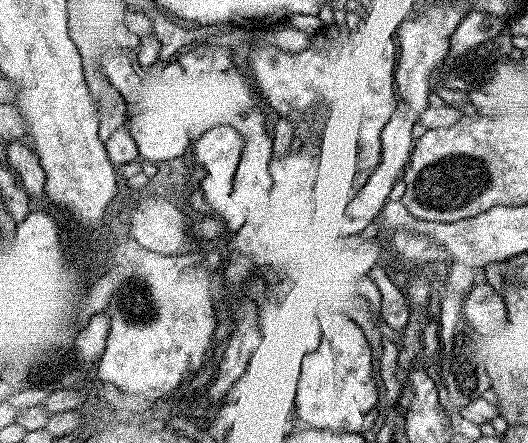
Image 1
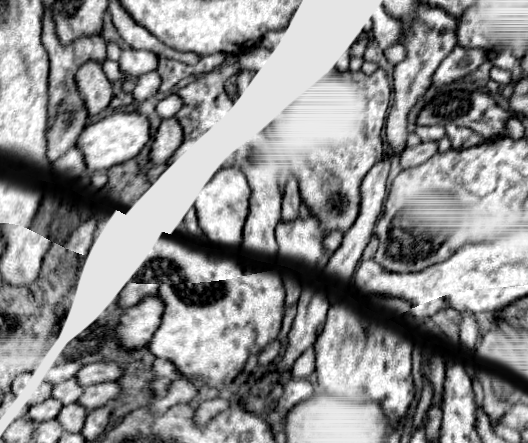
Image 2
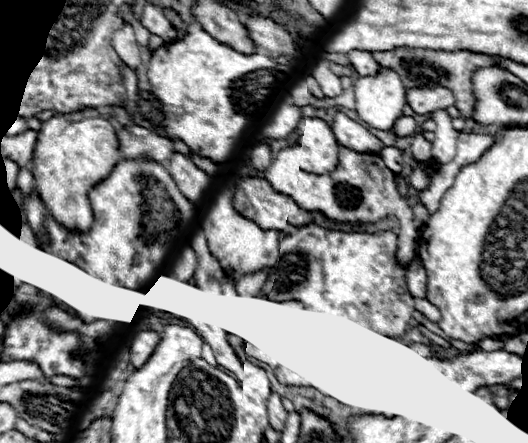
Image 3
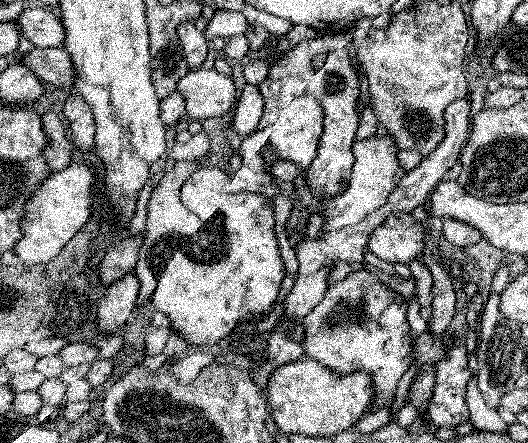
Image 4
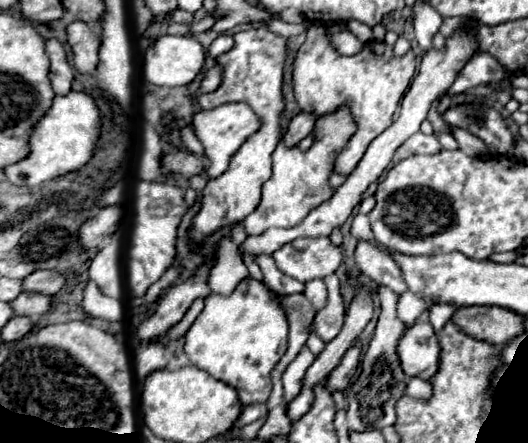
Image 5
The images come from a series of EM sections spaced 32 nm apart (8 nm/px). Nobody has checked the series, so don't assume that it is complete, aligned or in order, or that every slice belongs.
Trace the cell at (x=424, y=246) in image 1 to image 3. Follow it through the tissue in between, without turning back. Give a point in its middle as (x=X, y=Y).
(x=142, y=345)

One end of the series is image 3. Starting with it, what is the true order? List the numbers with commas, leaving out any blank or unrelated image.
3, 4, 2, 1, 5

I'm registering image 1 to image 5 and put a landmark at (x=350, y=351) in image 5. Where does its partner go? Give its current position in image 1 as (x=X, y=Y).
(x=426, y=330)

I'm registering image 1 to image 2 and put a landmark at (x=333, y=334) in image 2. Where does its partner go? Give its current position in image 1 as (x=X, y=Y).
(x=310, y=378)

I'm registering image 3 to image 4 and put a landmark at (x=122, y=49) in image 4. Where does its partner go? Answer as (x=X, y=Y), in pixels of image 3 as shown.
(x=439, y=23)

